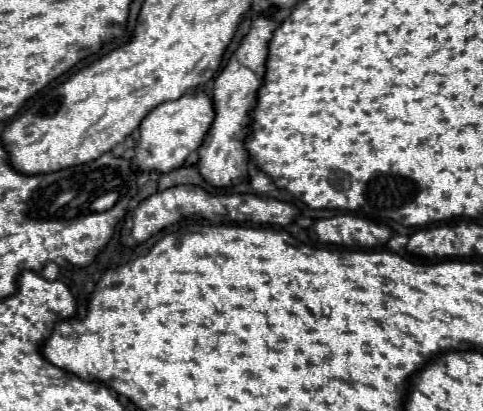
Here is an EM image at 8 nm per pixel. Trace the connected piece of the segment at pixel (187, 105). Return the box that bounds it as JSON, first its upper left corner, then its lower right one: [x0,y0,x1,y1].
[133,92,215,172]

